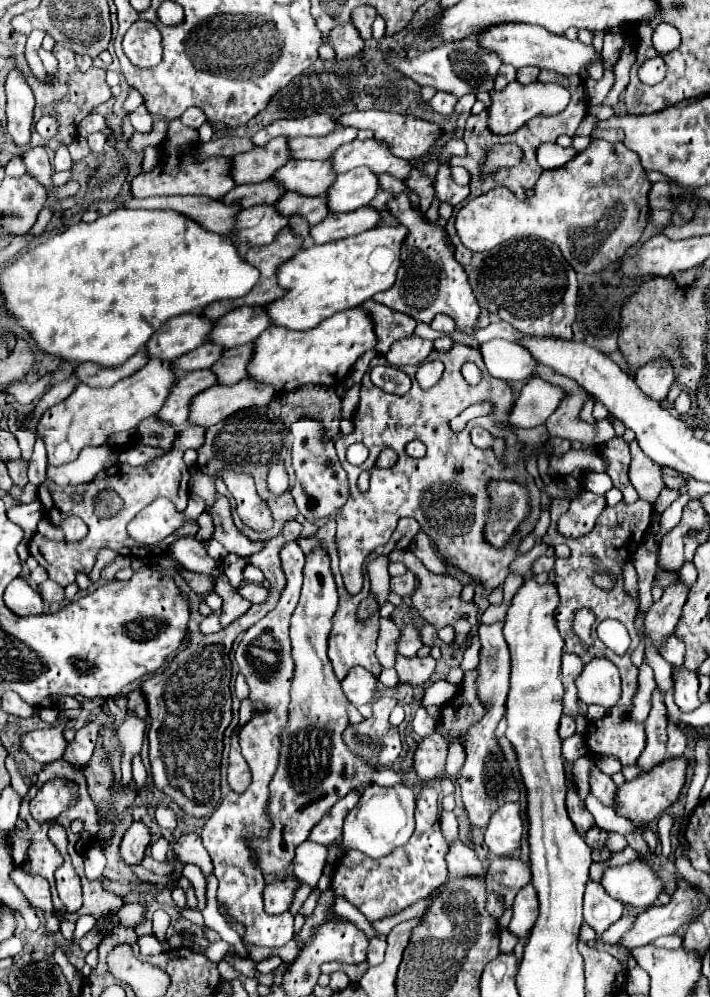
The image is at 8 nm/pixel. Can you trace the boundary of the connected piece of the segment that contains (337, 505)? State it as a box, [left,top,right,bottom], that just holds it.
[292,418,350,522]

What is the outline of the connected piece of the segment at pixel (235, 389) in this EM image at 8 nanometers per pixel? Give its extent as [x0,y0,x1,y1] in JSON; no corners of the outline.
[188,378,276,428]

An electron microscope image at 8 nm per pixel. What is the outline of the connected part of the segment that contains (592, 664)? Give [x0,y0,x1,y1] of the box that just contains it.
[576,658,620,706]

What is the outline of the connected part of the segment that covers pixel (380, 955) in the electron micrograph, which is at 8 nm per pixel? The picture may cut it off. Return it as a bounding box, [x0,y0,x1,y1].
[368,938,386,966]

